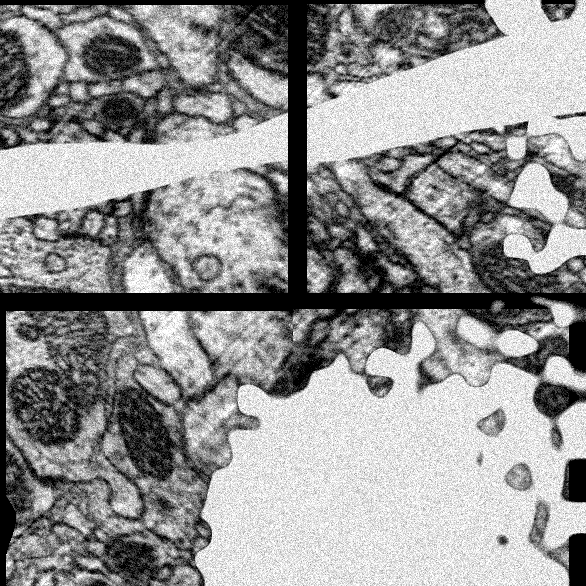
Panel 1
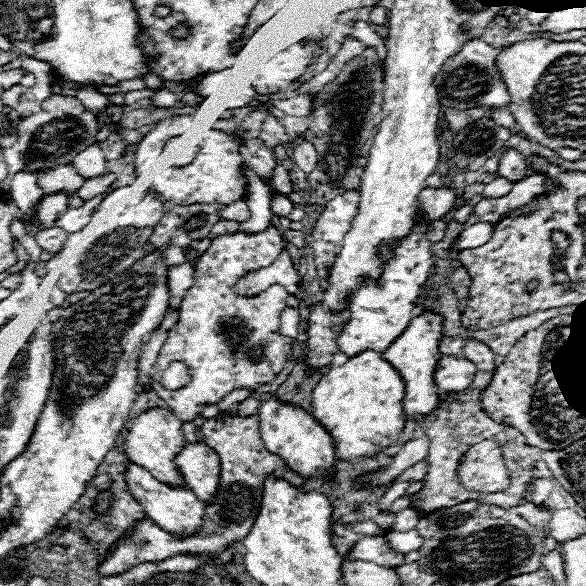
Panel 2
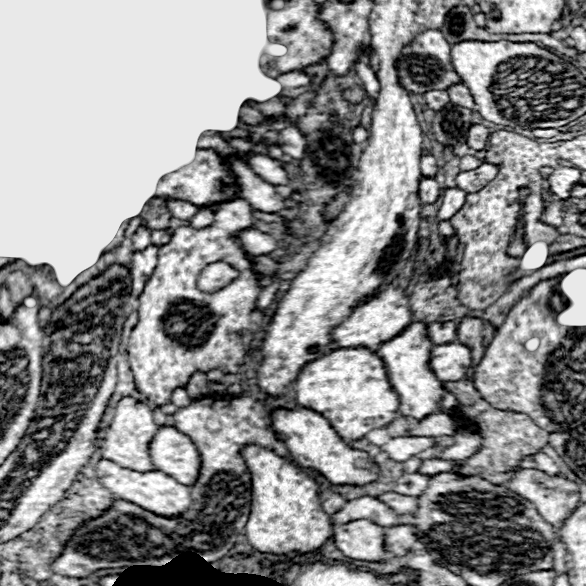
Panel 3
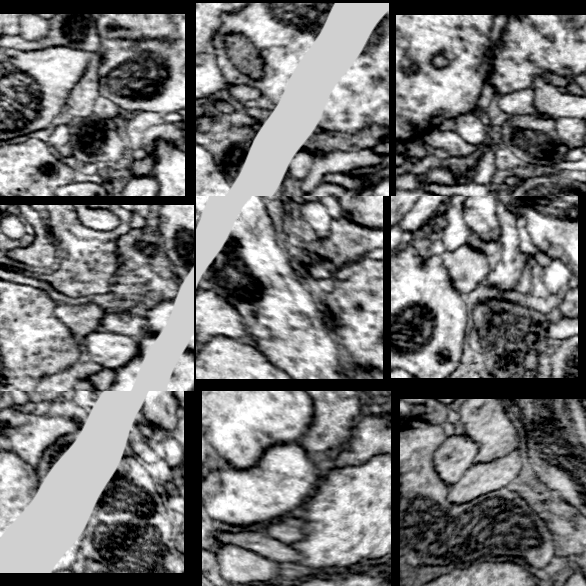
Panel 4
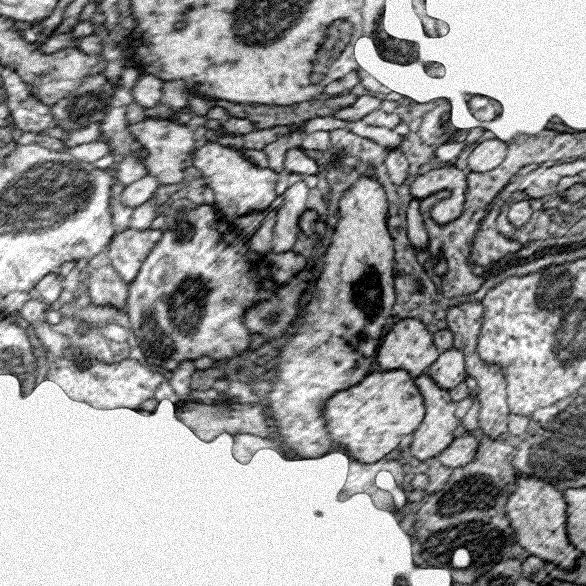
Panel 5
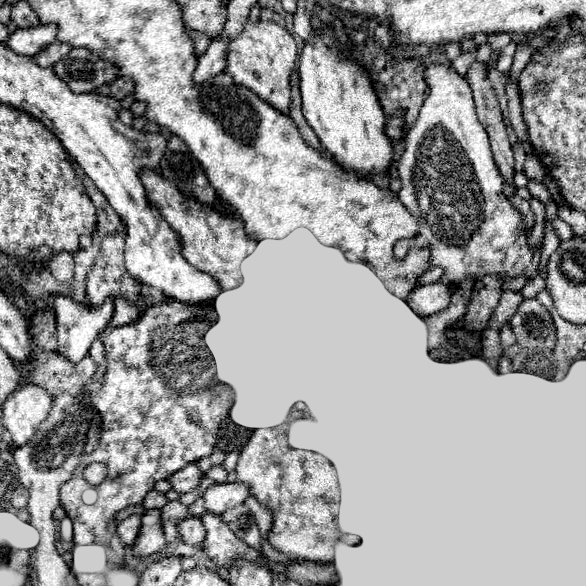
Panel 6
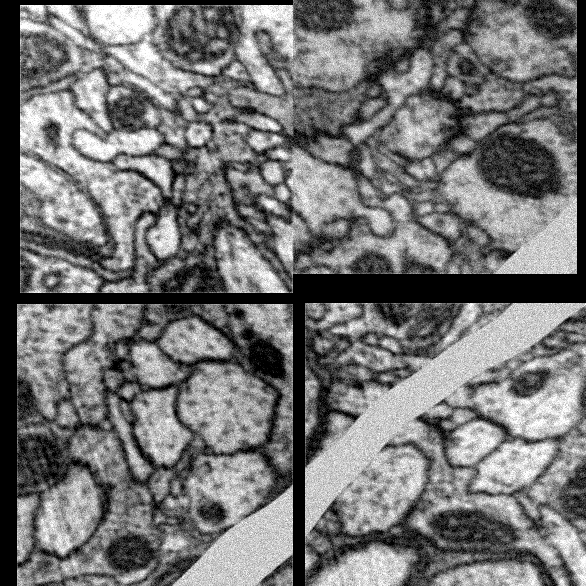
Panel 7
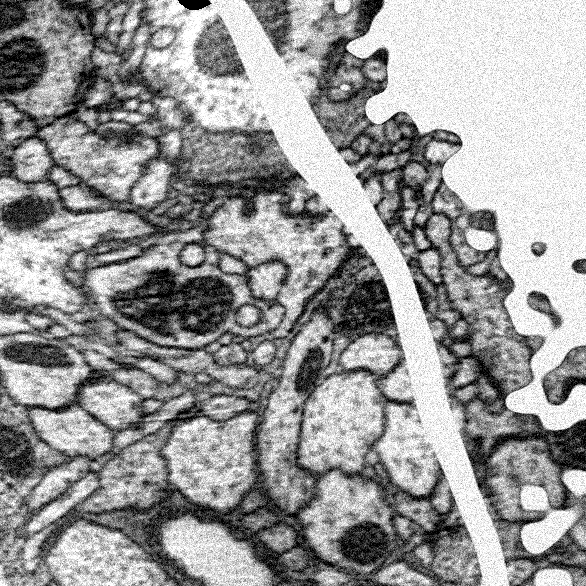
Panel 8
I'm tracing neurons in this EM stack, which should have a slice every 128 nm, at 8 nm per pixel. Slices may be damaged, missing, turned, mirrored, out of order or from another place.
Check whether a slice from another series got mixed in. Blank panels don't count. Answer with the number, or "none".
6

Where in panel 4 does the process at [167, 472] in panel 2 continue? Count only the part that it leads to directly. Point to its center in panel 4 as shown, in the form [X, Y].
[485, 420]

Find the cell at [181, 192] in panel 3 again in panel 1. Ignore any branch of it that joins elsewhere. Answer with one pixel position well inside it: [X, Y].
[449, 201]

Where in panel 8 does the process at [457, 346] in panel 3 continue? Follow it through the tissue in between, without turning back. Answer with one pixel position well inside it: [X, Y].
[402, 384]

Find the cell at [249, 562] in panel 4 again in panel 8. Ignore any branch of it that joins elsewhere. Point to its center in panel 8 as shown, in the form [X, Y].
[282, 537]

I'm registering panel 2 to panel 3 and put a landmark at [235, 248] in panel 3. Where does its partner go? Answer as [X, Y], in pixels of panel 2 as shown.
[264, 255]

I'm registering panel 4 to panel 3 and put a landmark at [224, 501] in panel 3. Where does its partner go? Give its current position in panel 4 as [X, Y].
[413, 517]

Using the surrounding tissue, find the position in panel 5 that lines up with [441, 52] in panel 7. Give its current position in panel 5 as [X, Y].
[125, 77]

